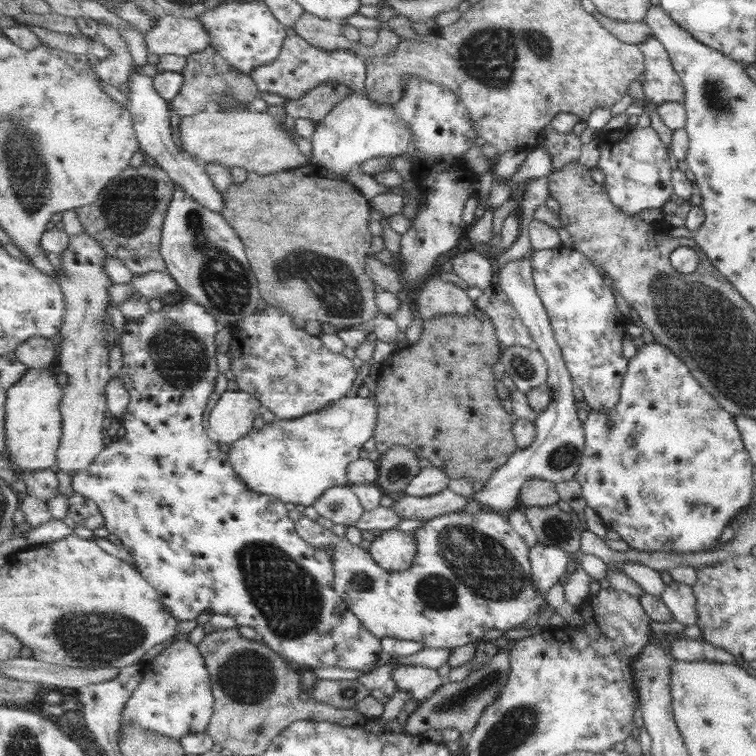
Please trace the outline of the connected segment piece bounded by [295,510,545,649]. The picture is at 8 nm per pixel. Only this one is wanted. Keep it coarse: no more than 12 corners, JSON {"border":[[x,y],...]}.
{"border":[[494,511],[423,522],[389,572],[303,515],[375,636],[459,648],[545,604]]}

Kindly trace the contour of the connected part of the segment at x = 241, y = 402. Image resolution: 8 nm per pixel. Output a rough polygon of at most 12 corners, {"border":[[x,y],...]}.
{"border":[[225,390],[208,418],[230,446],[263,409],[252,394]]}

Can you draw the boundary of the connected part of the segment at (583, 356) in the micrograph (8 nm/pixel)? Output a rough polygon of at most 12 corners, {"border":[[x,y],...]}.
{"border":[[575,249],[533,250],[535,292],[570,379],[618,401],[628,320]]}

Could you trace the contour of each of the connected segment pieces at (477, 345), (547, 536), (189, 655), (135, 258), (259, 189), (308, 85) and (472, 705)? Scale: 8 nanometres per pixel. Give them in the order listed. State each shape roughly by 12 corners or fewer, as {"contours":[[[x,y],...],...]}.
{"contours":[[[477,308],[380,363],[379,454],[485,484],[517,449]],[[522,508],[537,543],[577,553],[570,514]],[[179,635],[127,701],[135,725],[178,741],[207,731],[212,675]],[[158,163],[129,166],[84,230],[134,275],[168,273],[162,236],[176,187]],[[248,172],[222,215],[268,306],[380,314],[372,205],[345,177]],[[297,34],[250,76],[260,92],[299,100],[325,82],[361,92],[365,62],[339,62]],[[497,651],[465,680],[445,682],[404,732],[454,728],[467,738],[509,678]]]}

